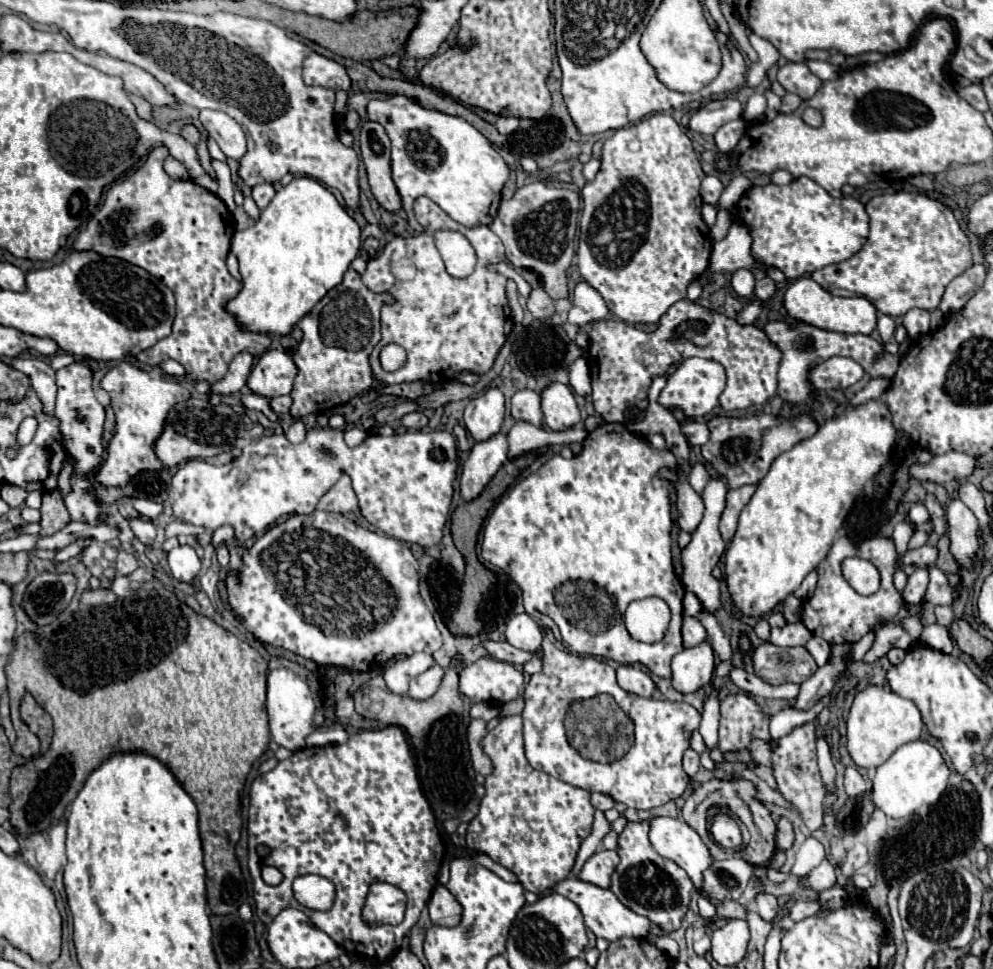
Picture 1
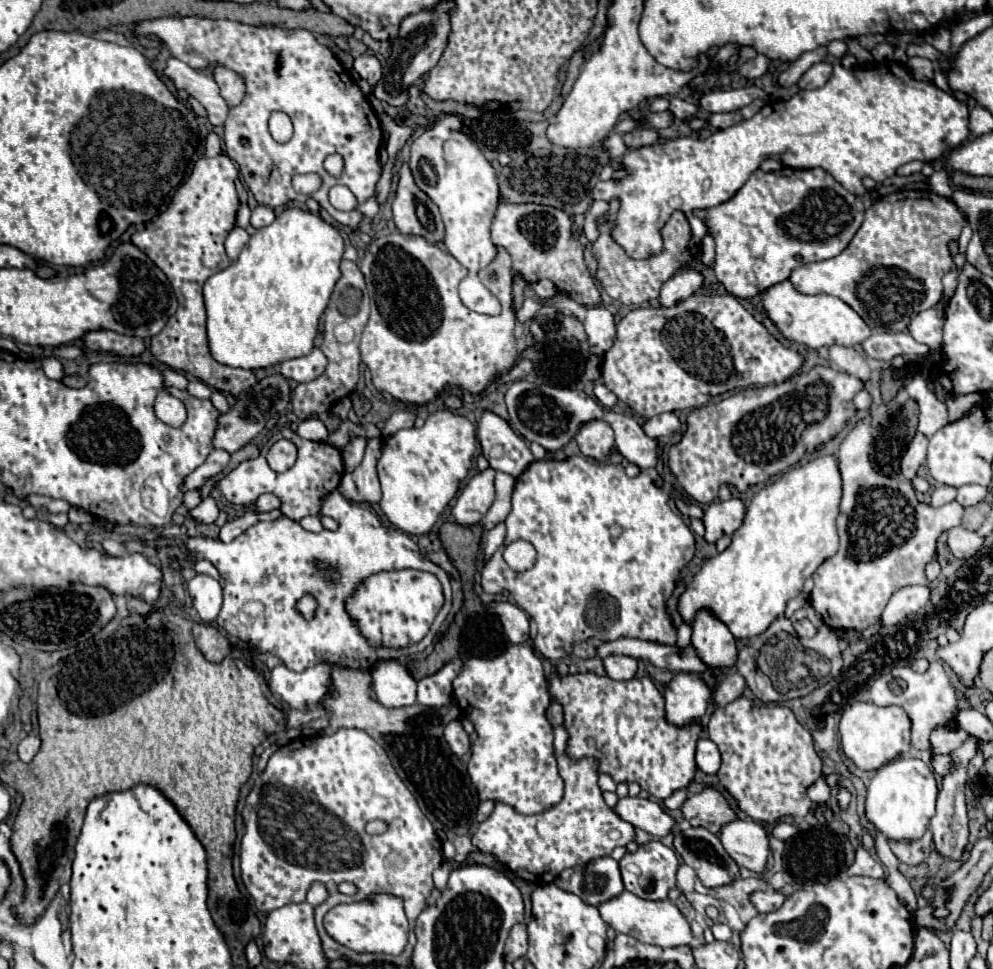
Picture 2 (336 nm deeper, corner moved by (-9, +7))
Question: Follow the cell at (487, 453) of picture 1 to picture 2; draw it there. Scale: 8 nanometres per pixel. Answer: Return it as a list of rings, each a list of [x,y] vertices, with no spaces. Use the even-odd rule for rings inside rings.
[[[488,468],[480,474],[476,474],[466,488],[462,490],[460,498],[456,500],[452,508],[452,516],[456,524],[472,526],[478,524],[494,500],[494,470]]]

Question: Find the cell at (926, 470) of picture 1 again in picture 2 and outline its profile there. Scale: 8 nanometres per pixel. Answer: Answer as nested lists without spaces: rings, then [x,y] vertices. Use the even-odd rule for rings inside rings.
[[[916,434],[910,442],[910,446],[906,448],[902,460],[900,460],[900,472],[912,480],[916,476],[918,466],[924,464],[926,460],[926,448],[928,448],[928,438],[924,434]]]

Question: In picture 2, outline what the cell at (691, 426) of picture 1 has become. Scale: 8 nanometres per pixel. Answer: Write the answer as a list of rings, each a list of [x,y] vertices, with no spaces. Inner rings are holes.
[[[666,412],[666,414],[660,414],[660,416],[654,416],[654,418],[648,418],[642,428],[644,428],[644,434],[646,436],[652,436],[652,438],[662,438],[662,436],[672,436],[680,426],[680,420],[672,414],[672,412]]]

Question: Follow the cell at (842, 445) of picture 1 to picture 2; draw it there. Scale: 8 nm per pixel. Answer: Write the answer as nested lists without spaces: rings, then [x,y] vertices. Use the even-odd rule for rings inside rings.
[[[820,456],[810,464],[802,464],[784,472],[776,482],[766,484],[746,508],[742,526],[732,534],[732,544],[724,552],[704,560],[702,568],[688,582],[678,600],[678,612],[682,620],[690,624],[704,608],[712,612],[720,622],[724,622],[734,638],[752,638],[760,632],[766,632],[768,626],[780,614],[784,614],[786,602],[802,592],[804,580],[812,576],[812,572],[836,552],[836,516],[840,496],[842,480],[834,456]]]

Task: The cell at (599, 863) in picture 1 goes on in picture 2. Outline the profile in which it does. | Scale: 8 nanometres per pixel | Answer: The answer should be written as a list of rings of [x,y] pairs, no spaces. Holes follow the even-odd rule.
[[[610,856],[596,858],[586,866],[564,870],[556,878],[556,886],[580,896],[590,906],[600,906],[624,890],[618,862]]]

